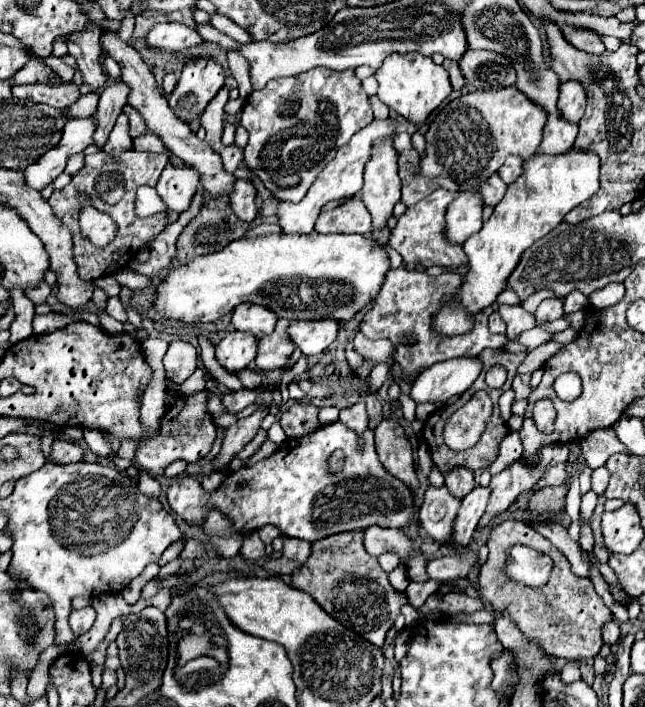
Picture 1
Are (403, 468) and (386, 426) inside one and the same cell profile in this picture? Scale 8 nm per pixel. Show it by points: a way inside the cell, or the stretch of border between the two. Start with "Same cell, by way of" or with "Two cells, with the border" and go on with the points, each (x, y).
Same cell, by way of (403, 465)

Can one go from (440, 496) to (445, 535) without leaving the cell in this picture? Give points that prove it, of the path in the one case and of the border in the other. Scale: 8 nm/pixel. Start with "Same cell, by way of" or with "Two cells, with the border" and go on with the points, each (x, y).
Same cell, by way of (450, 511)

